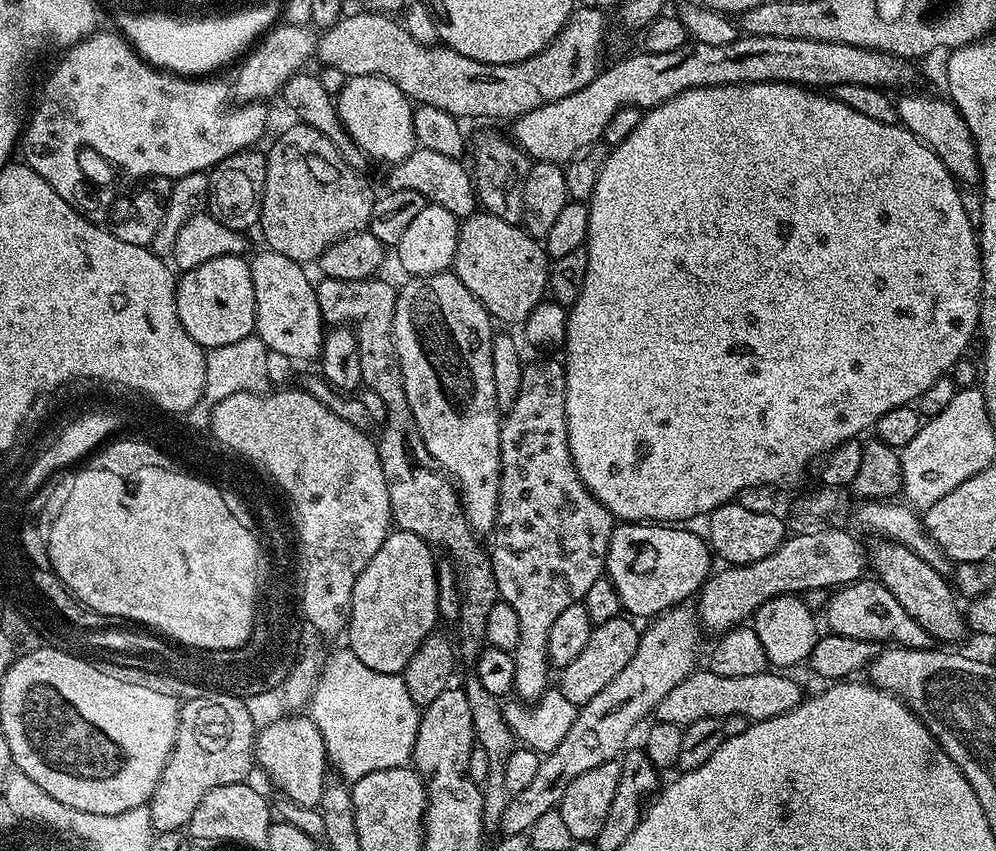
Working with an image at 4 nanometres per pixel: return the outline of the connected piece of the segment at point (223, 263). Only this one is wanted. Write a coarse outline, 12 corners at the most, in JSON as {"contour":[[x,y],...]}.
{"contour":[[252,266],[180,272],[178,318],[201,348],[253,335]]}

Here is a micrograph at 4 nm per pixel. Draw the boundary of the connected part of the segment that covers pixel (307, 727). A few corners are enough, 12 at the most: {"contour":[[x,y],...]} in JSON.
{"contour":[[292,714],[260,740],[260,772],[299,804],[319,805],[324,739]]}

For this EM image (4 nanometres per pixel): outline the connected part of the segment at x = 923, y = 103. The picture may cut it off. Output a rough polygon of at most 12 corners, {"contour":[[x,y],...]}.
{"contour":[[901,95],[896,115],[951,179],[980,184],[970,126],[946,98]]}

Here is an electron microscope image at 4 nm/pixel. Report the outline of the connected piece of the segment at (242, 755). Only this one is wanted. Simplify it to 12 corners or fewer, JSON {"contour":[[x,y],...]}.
{"contour":[[183,701],[147,803],[157,833],[187,829],[214,786],[245,783],[248,712]]}

